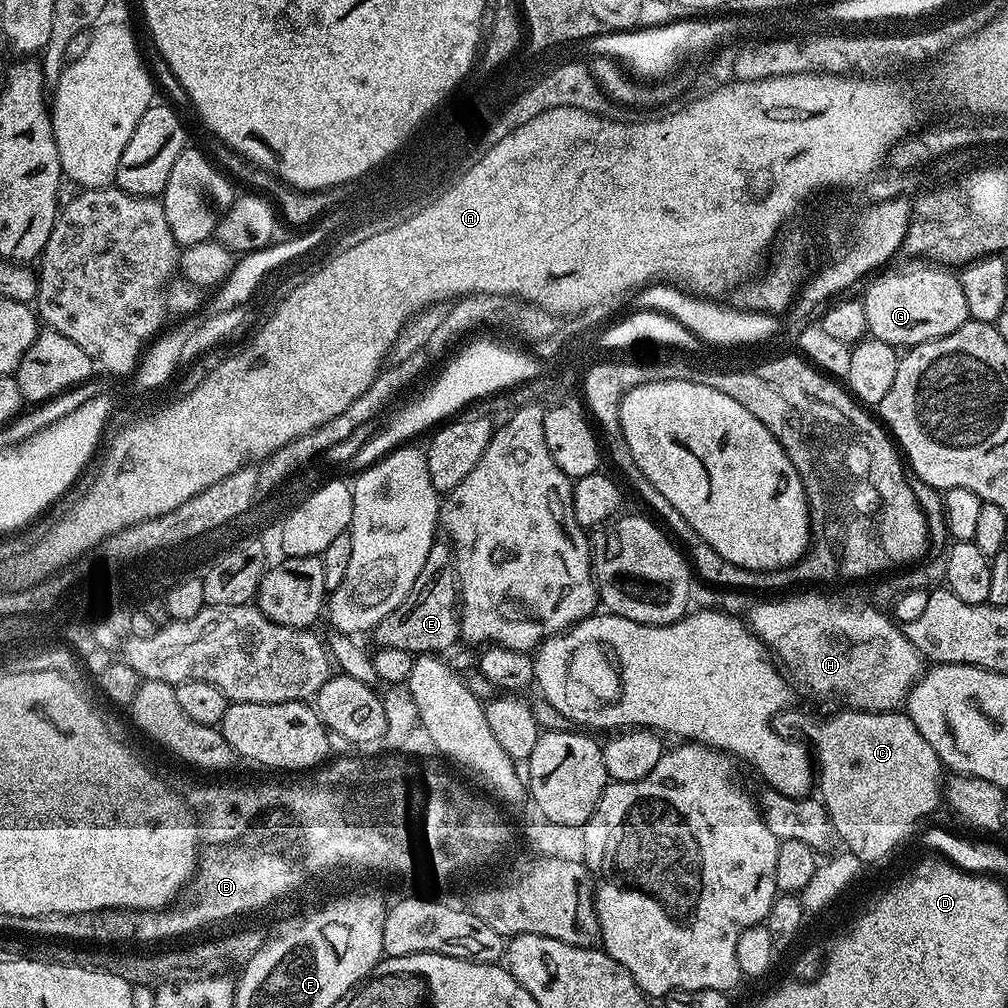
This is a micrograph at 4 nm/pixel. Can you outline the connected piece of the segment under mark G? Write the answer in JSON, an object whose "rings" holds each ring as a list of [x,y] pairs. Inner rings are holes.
{"rings":[[[940,266],[912,268],[909,272],[896,272],[893,276],[884,276],[876,280],[862,293],[866,322],[869,333],[884,343],[893,346],[911,346],[927,340],[937,340],[962,326],[970,319],[966,306],[966,294],[962,294],[959,275],[955,271]]]}

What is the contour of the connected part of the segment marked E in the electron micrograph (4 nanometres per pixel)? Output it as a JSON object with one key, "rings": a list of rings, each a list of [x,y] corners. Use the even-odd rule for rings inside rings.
{"rings":[[[433,543],[430,554],[426,558],[426,566],[422,566],[422,574],[414,578],[414,586],[410,590],[408,600],[404,601],[393,612],[386,614],[382,622],[374,629],[376,644],[381,648],[406,650],[413,656],[442,654],[459,641],[459,593],[456,574],[456,554],[451,543]]]}

